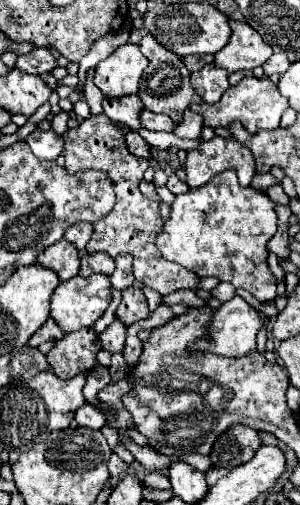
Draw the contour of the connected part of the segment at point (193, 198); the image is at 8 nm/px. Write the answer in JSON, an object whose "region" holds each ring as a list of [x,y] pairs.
{"region":[[[224,170],[208,184],[176,196],[170,218],[156,238],[156,248],[166,260],[184,266],[200,278],[216,276],[222,282],[248,290],[262,302],[270,302],[276,298],[278,280],[268,268],[266,244],[276,234],[276,228],[278,216],[274,202],[252,186],[242,188],[236,172]]]}

